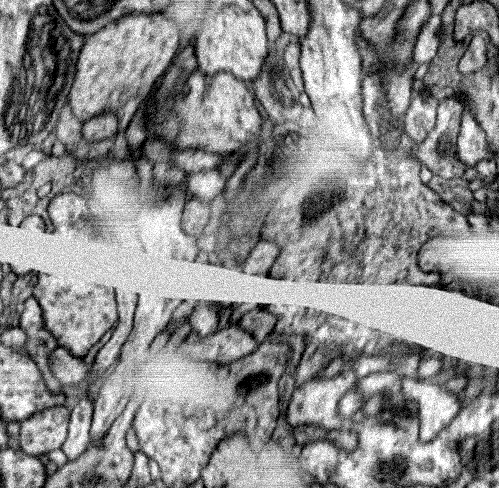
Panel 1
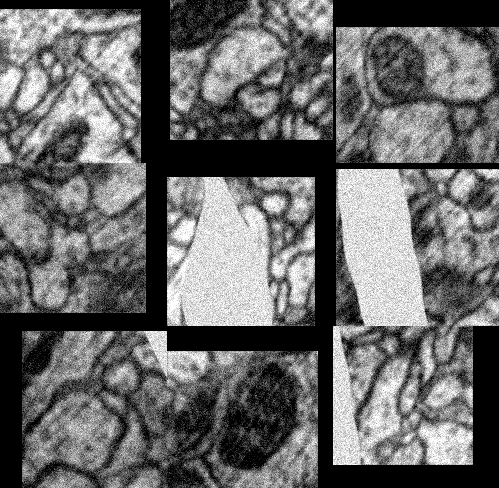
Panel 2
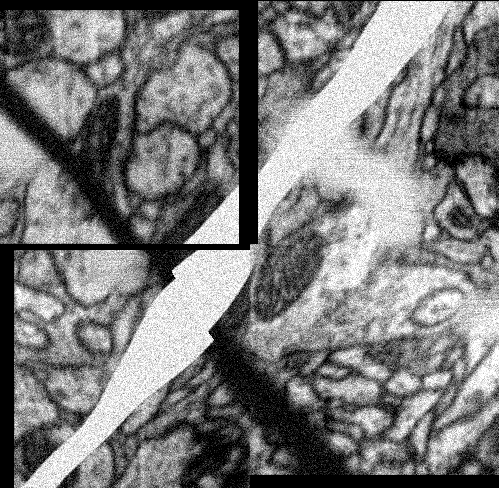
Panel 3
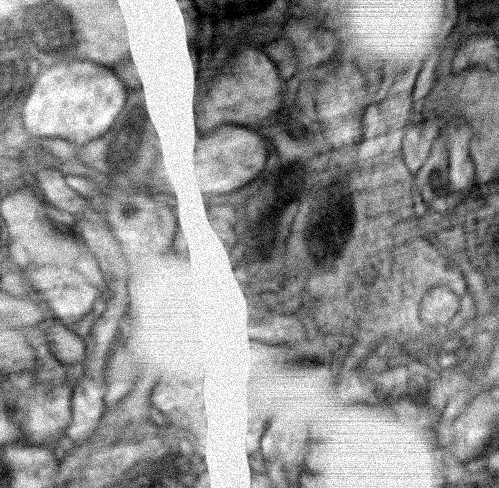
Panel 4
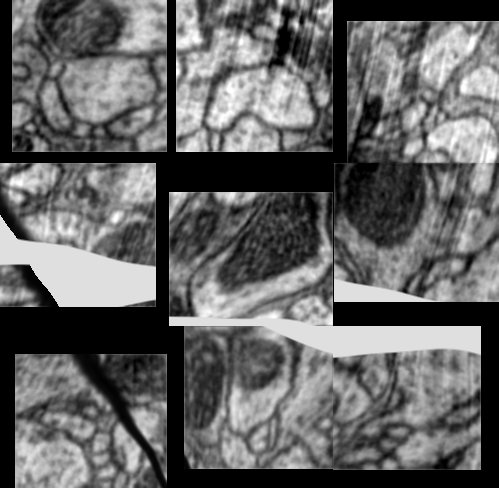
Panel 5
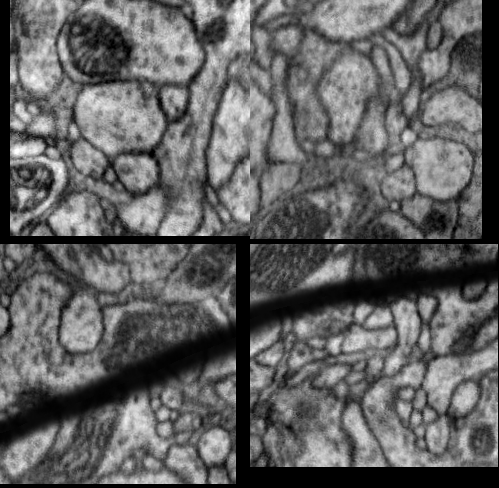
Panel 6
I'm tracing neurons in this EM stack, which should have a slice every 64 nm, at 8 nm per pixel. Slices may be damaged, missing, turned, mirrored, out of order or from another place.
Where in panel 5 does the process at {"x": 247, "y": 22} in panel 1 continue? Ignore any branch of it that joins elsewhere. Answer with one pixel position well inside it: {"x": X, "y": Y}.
{"x": 281, "y": 100}

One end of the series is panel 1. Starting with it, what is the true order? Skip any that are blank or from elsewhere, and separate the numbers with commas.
1, 4, 3, 2, 6, 5

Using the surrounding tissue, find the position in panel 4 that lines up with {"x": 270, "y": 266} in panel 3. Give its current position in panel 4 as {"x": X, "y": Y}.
{"x": 313, "y": 210}

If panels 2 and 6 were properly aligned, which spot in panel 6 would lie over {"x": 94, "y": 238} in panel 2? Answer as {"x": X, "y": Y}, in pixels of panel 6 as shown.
{"x": 134, "y": 272}

